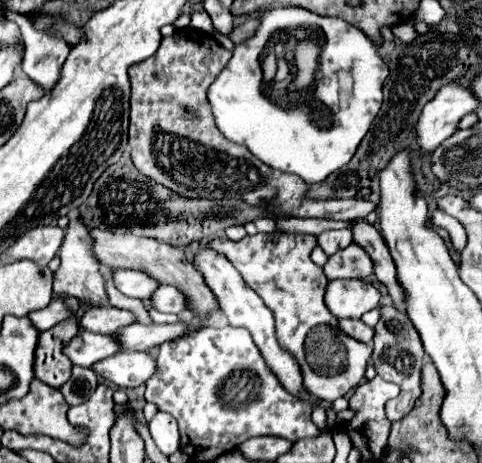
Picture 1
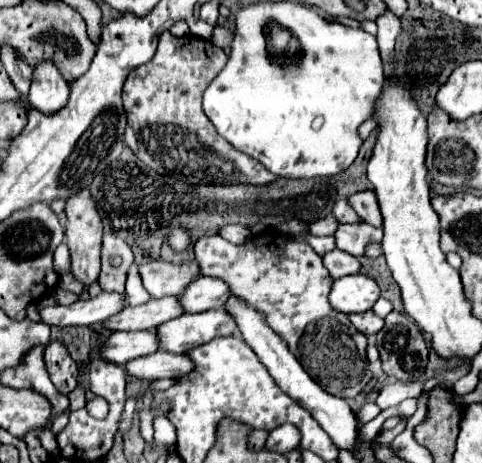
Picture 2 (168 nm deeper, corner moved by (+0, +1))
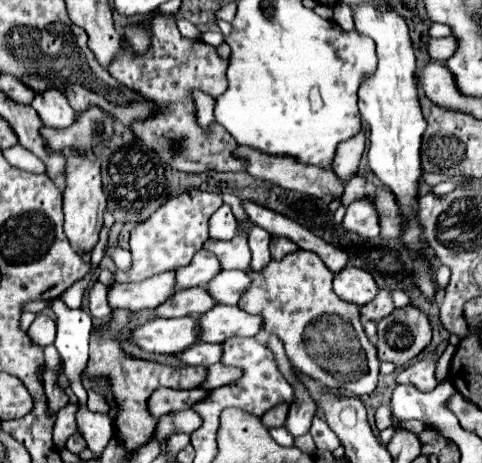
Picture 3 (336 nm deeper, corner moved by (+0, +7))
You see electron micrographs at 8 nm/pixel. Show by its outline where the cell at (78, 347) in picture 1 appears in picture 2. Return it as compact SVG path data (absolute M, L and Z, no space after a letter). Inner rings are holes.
M156 330L142 332L114 332L108 336L100 348L100 354L114 364L126 364L134 358L148 356L160 350Z

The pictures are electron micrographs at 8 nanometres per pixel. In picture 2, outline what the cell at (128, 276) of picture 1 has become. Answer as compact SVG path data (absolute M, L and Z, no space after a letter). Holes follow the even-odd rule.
M158 258L140 266L140 276L150 296L154 298L178 296L184 292L188 282L200 276L200 266L196 266L196 260L174 264L174 262L164 262Z

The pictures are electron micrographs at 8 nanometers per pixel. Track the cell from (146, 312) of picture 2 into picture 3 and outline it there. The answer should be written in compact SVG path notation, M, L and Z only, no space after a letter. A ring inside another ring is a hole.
M186 288L174 292L166 302L156 306L152 312L158 318L180 318L180 316L192 316L198 318L208 308L212 308L216 302L208 296L204 288Z

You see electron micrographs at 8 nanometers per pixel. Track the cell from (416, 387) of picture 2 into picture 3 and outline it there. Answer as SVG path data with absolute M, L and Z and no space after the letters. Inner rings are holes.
M420 360L414 366L406 366L406 370L398 372L394 384L396 386L398 384L412 384L414 388L418 388L422 392L432 390L438 384L434 380L434 368L436 368L434 360Z

